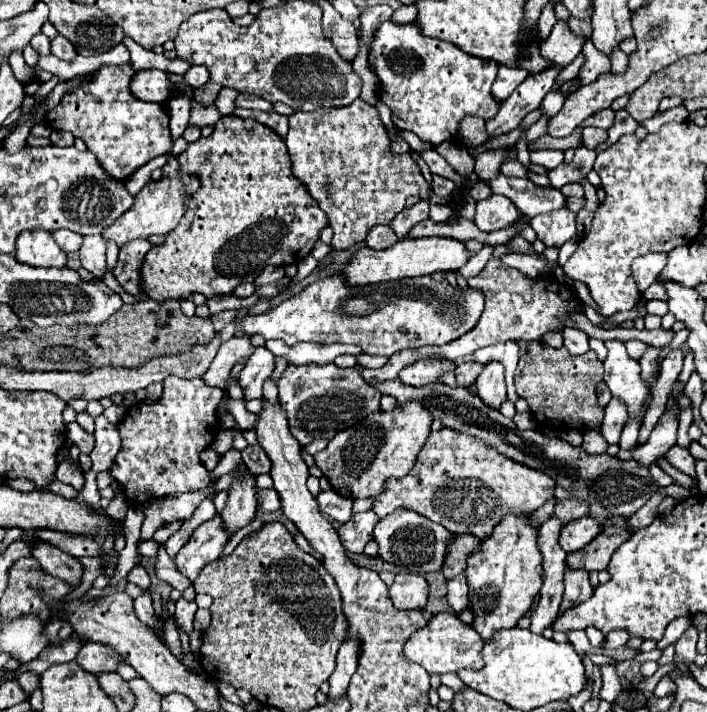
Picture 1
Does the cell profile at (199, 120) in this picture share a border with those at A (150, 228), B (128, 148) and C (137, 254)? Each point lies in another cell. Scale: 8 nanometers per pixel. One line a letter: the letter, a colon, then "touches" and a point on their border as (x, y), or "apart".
A: apart
B: apart
C: apart

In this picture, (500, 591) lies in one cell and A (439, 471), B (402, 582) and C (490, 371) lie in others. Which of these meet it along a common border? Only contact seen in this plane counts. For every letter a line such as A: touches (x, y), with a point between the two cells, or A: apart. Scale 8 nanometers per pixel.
A: touches (502, 522)
B: apart
C: apart

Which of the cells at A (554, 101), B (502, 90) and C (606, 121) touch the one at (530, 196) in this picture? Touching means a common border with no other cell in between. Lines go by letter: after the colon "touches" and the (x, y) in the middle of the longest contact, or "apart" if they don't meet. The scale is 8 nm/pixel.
A: apart
B: apart
C: apart

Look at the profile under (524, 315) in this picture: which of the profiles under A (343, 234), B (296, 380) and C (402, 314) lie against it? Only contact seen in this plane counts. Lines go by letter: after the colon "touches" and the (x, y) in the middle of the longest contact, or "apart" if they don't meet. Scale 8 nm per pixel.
A: apart
B: touches (364, 379)
C: touches (452, 339)

